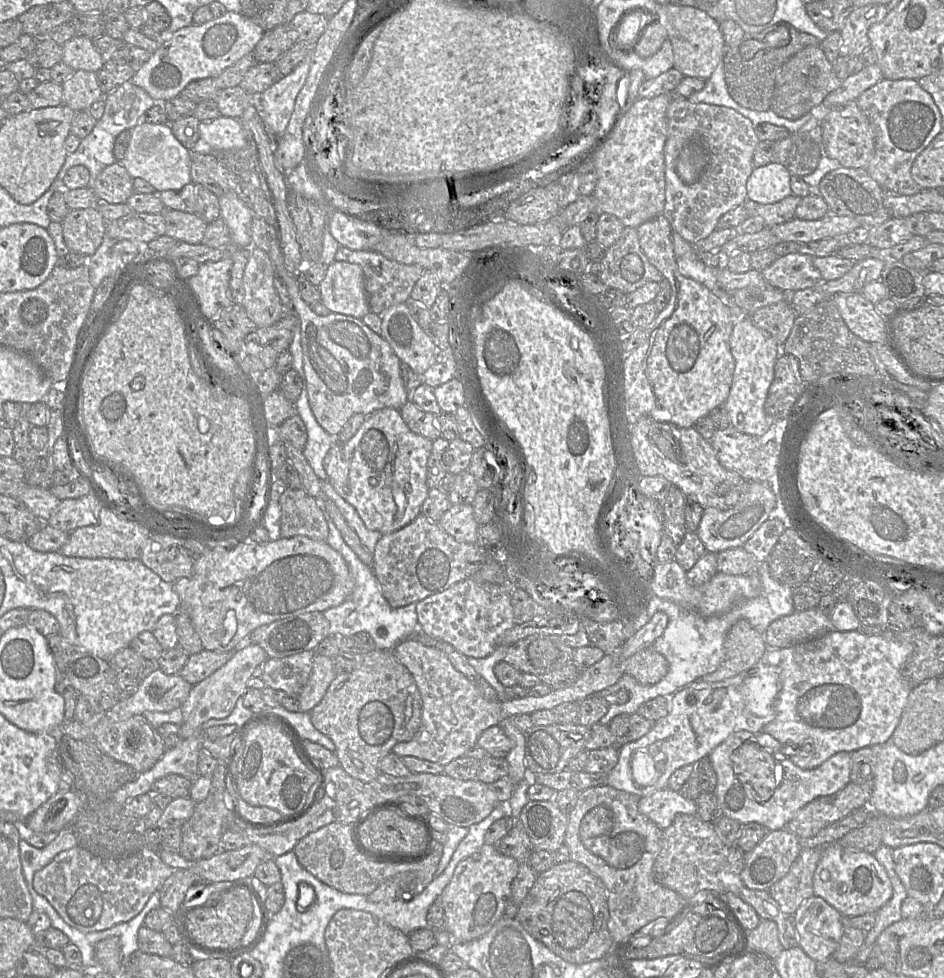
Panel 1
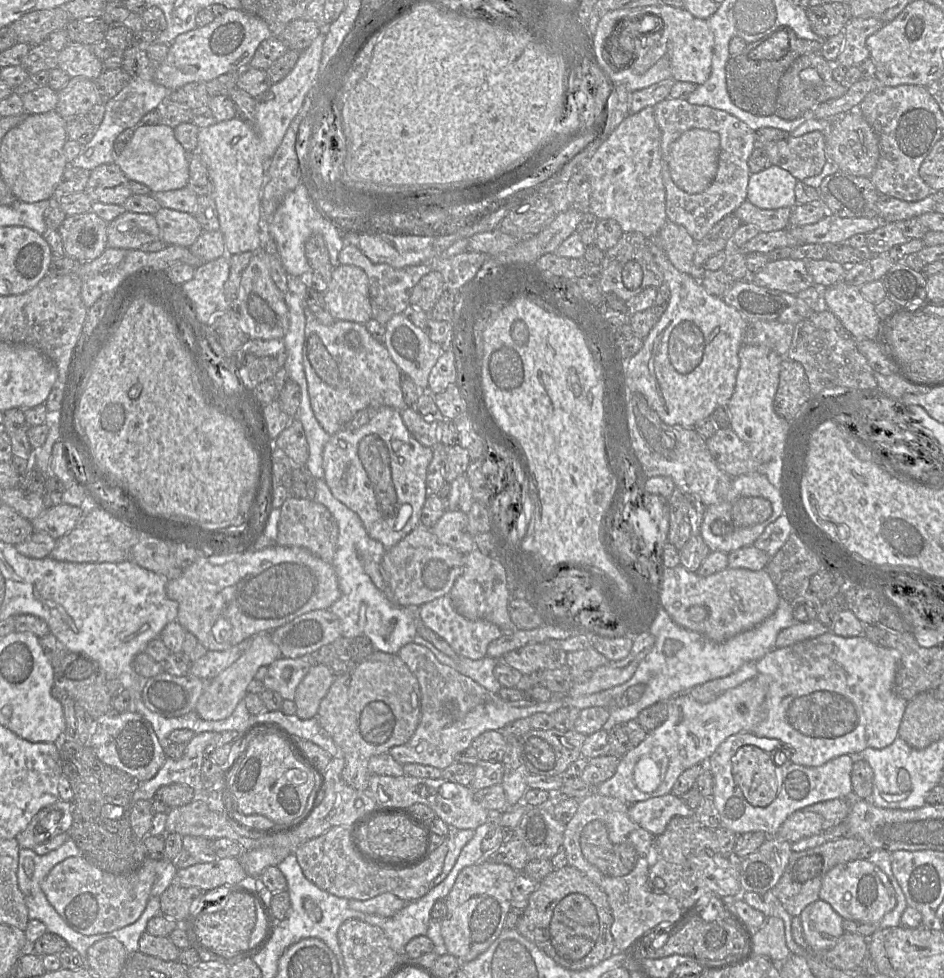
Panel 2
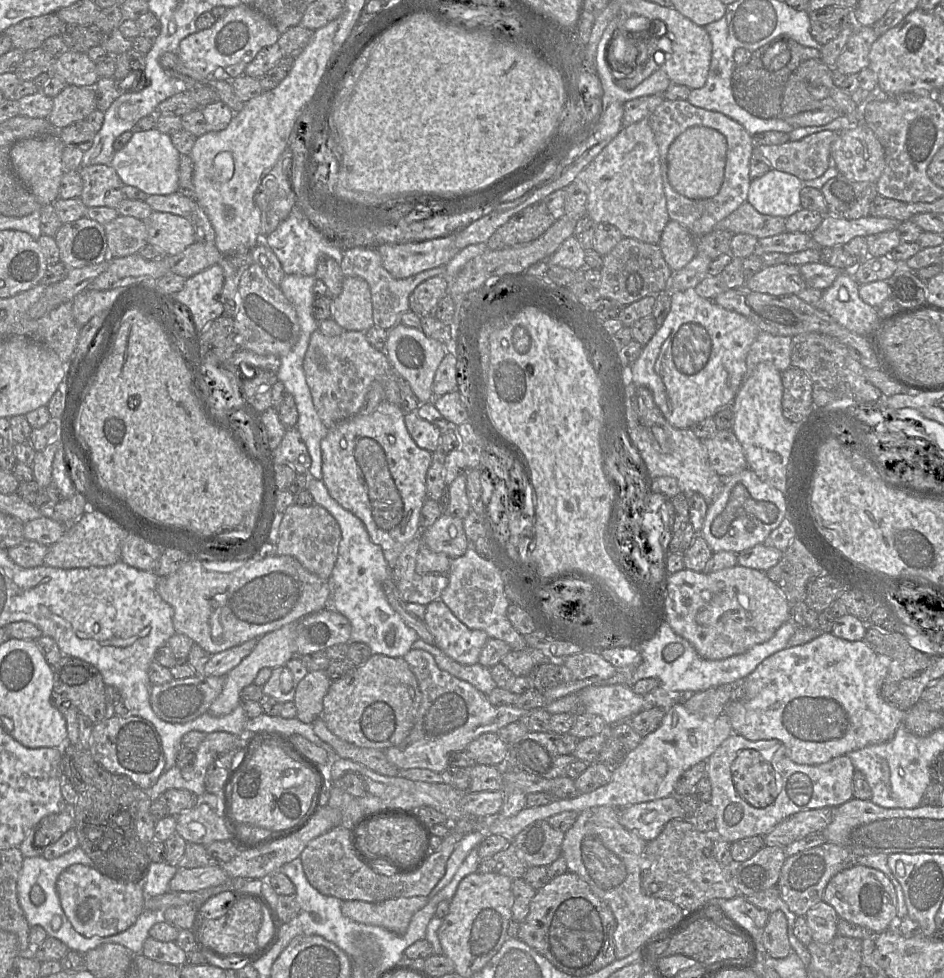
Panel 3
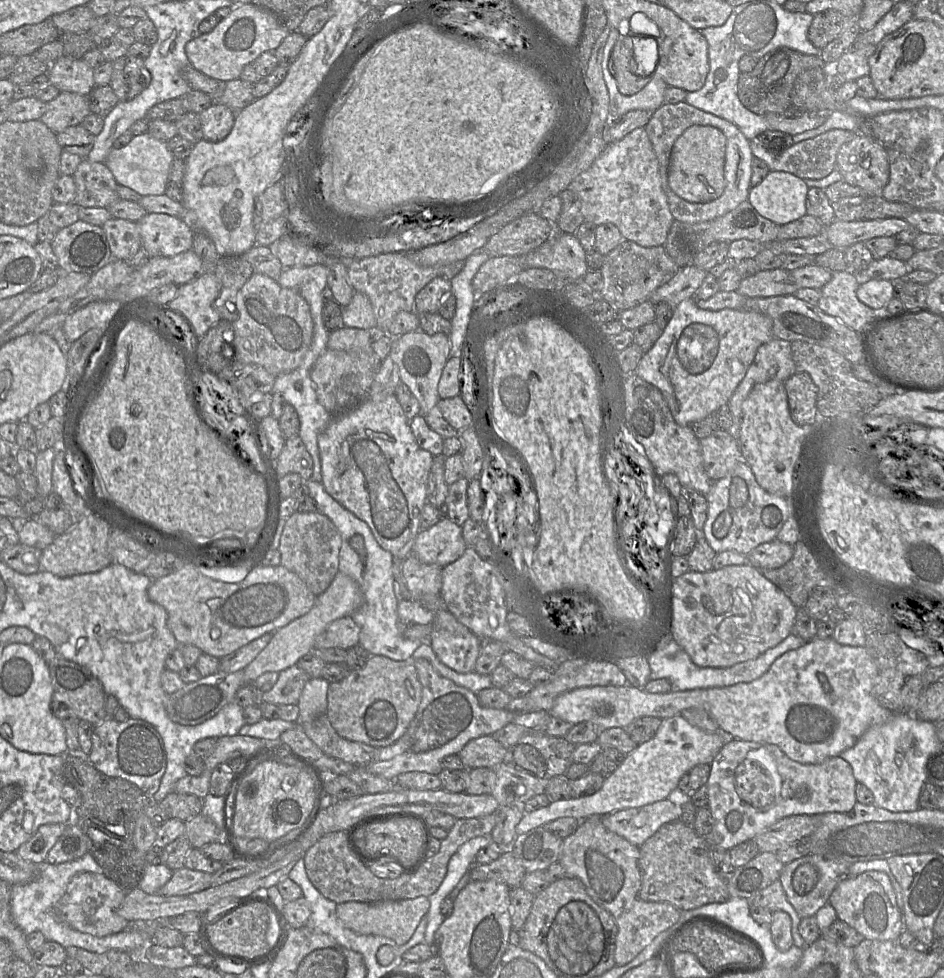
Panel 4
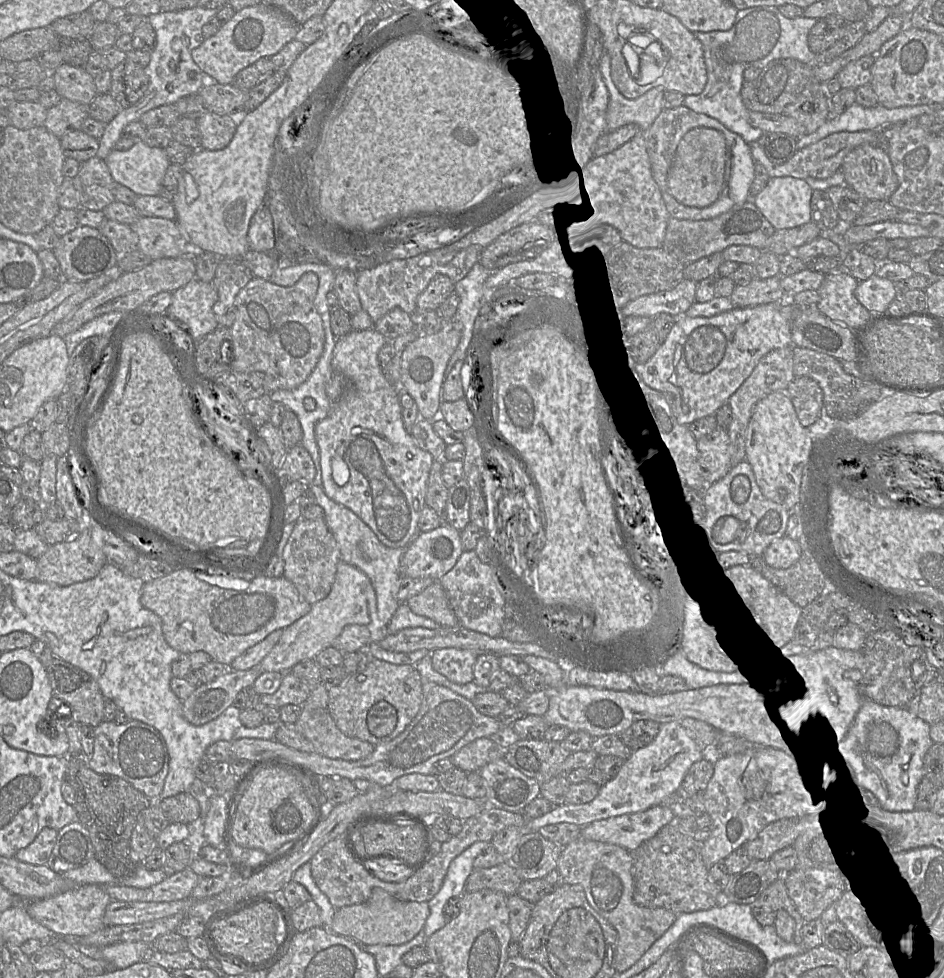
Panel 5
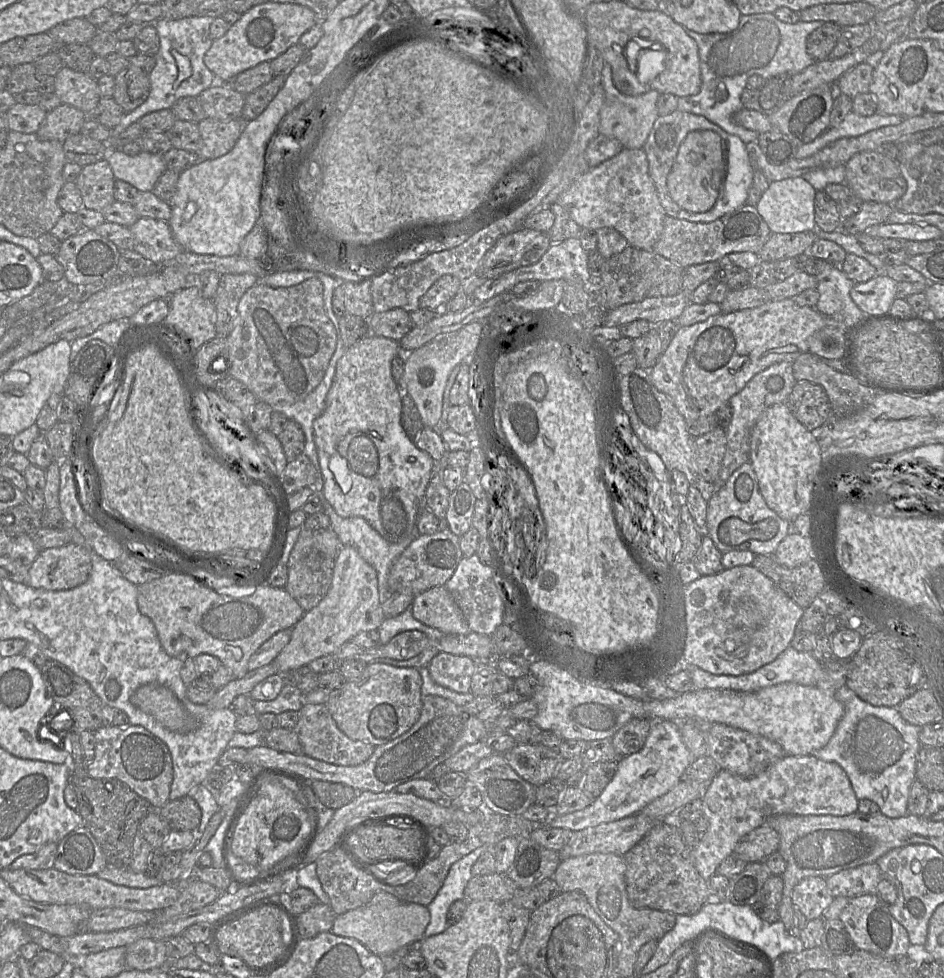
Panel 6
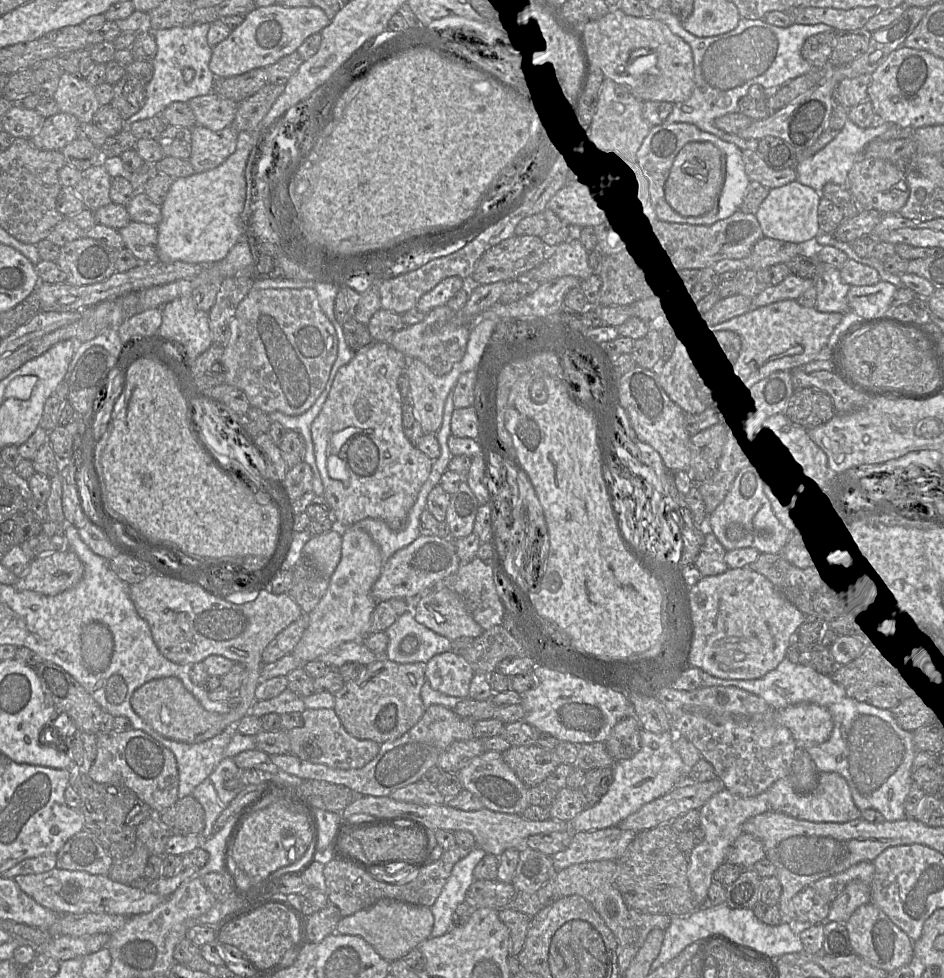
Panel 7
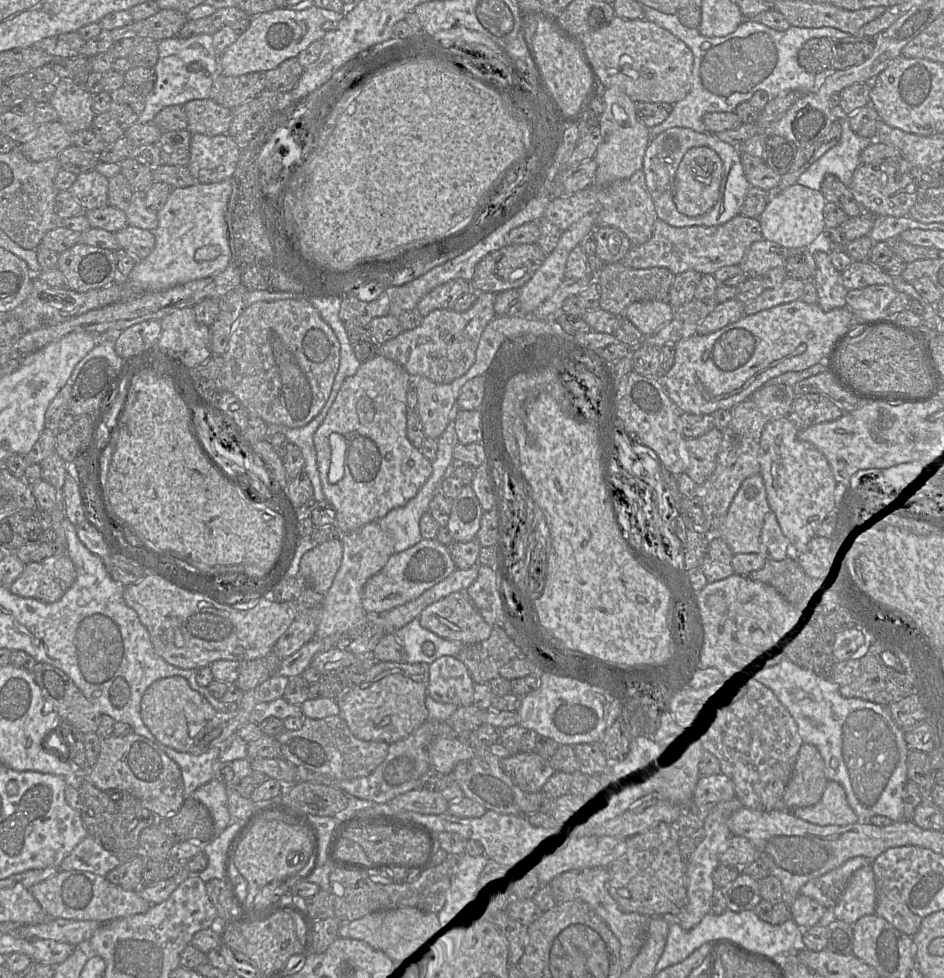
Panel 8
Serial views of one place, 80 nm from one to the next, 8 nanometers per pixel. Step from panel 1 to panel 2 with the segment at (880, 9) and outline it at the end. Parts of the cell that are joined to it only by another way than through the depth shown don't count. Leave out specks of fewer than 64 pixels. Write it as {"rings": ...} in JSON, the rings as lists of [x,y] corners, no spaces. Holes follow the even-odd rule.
{"rings":[[[852,17],[843,30],[844,43],[837,63],[848,69],[864,62],[869,57],[866,40],[882,26],[883,22],[877,17],[866,19]]]}

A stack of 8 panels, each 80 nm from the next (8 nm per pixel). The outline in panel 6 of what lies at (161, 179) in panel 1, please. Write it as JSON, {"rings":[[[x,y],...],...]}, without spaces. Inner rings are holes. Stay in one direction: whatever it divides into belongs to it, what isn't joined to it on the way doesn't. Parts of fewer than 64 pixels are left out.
{"rings":[[[110,149],[105,159],[115,180],[127,182],[138,192],[152,192],[157,179],[166,170],[163,155],[145,151],[129,156],[120,149]]]}

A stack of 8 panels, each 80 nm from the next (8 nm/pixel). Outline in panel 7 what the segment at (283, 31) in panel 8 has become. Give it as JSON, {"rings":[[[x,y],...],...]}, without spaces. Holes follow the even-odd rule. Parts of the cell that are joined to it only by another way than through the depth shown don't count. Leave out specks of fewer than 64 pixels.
{"rings":[[[280,4],[257,7],[249,12],[229,36],[212,48],[209,68],[216,79],[266,68],[296,51],[306,38],[321,31],[331,20],[319,7],[285,7]]]}

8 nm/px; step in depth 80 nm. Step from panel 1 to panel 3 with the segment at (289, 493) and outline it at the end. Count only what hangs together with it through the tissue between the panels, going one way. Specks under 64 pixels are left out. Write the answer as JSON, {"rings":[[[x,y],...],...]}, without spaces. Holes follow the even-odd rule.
{"rings":[[[293,503],[282,513],[276,543],[277,555],[295,558],[307,571],[328,580],[337,560],[341,540],[340,526],[322,506],[300,506]]]}

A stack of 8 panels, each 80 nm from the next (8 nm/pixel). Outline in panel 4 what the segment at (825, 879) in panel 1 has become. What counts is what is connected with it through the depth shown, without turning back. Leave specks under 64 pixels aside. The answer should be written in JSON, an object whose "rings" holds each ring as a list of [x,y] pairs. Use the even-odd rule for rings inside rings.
{"rings":[[[870,870],[856,877],[842,880],[829,897],[829,901],[837,914],[838,919],[858,931],[864,939],[870,940],[897,940],[904,929],[902,913],[897,907],[896,895],[889,877],[884,872]]]}

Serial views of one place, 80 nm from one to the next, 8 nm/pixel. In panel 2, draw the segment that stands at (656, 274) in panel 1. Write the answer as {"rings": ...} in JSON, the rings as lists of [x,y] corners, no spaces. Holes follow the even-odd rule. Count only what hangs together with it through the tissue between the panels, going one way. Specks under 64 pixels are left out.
{"rings":[[[623,232],[618,242],[604,252],[600,266],[599,287],[602,294],[613,293],[624,301],[647,287],[658,288],[664,282],[664,276],[650,251],[650,239],[640,232]]]}

